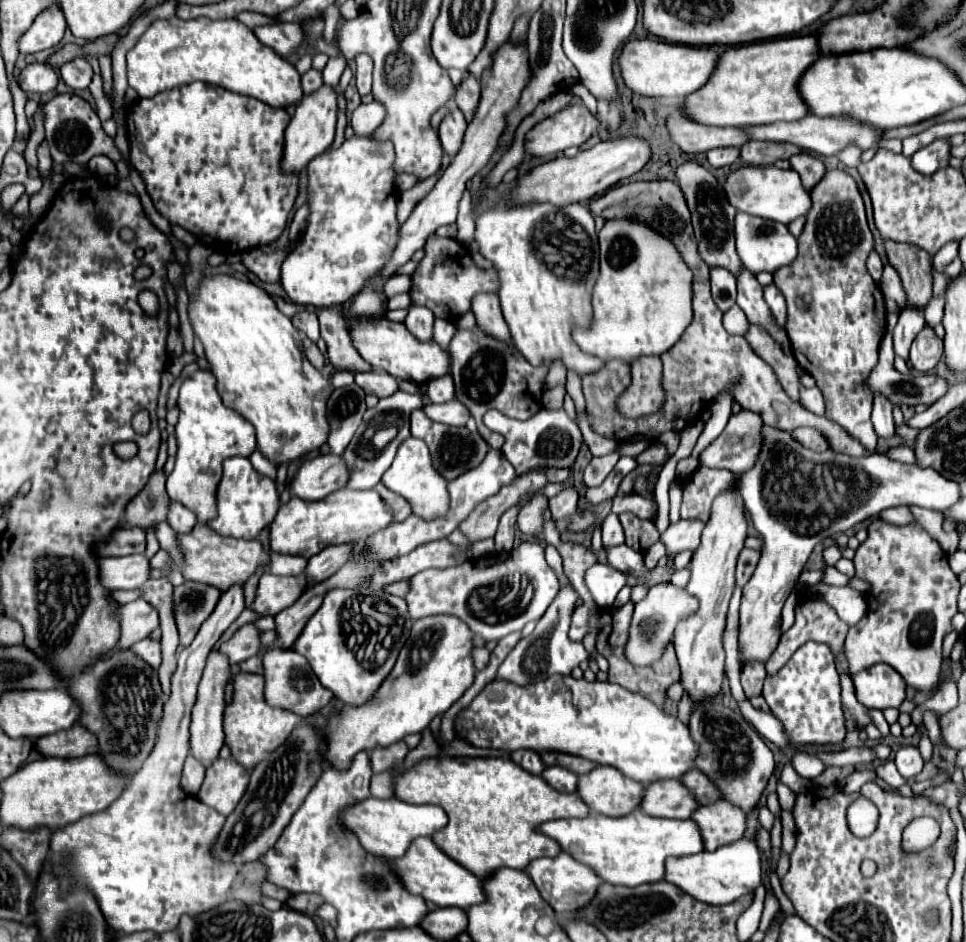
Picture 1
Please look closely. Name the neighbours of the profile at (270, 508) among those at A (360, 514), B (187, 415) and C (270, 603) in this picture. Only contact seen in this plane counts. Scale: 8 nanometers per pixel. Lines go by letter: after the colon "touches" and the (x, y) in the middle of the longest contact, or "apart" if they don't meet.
A: touches (275, 515)
B: touches (220, 480)
C: apart

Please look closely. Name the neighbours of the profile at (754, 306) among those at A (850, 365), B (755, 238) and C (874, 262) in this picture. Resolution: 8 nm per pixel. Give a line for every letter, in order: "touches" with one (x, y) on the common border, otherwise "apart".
A: touches (789, 340)
B: touches (749, 270)
C: apart

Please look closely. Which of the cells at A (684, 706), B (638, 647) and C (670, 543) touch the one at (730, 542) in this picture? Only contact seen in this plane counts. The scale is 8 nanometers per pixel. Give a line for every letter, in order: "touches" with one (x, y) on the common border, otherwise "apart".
A: touches (689, 697)
B: touches (690, 614)
C: touches (700, 538)

